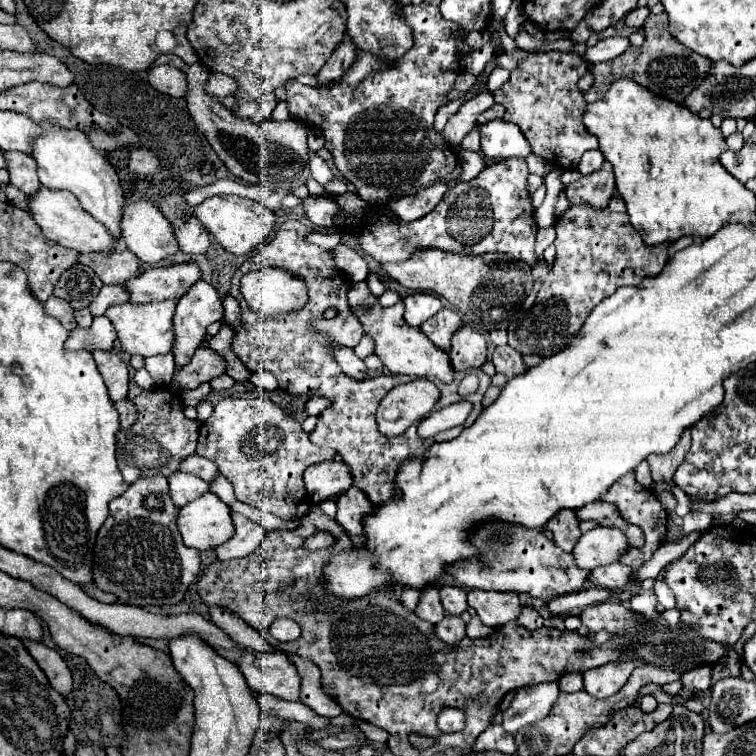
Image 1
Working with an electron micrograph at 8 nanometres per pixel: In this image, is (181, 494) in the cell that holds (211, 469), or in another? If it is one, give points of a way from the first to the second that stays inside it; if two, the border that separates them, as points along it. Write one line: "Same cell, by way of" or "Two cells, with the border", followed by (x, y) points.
Two cells, with the border (179, 471), (202, 478), (205, 482), (209, 483)

